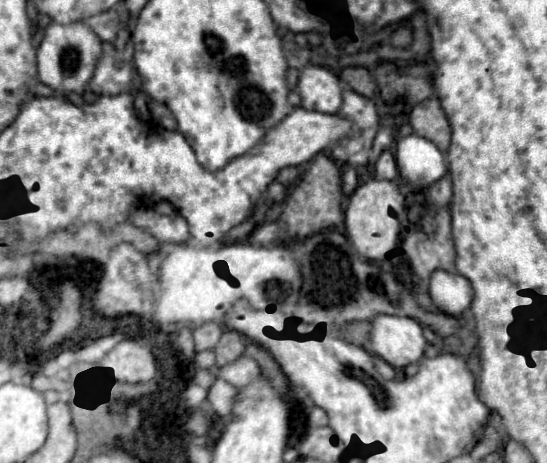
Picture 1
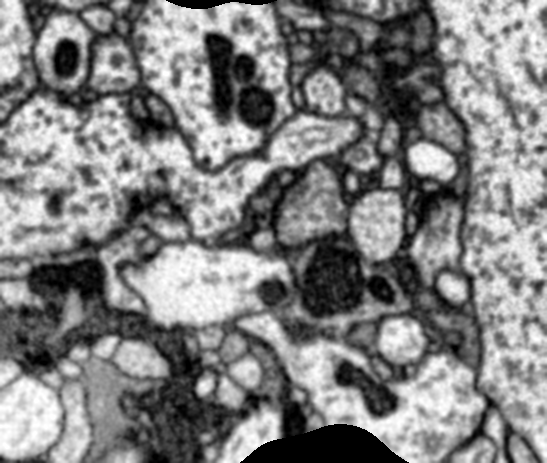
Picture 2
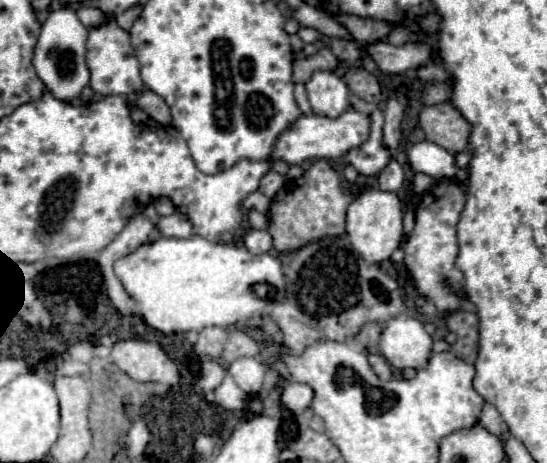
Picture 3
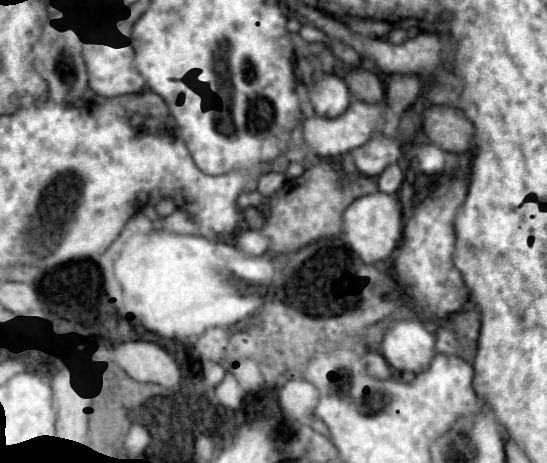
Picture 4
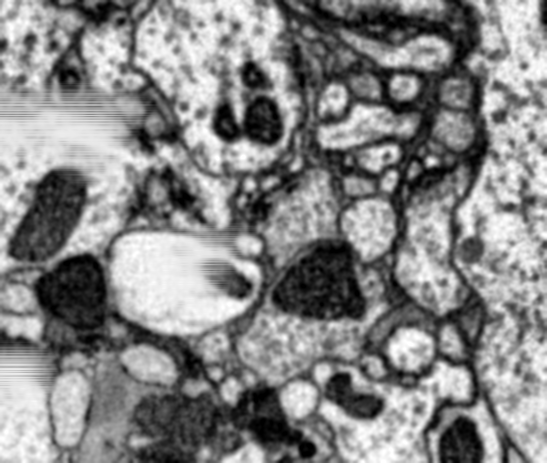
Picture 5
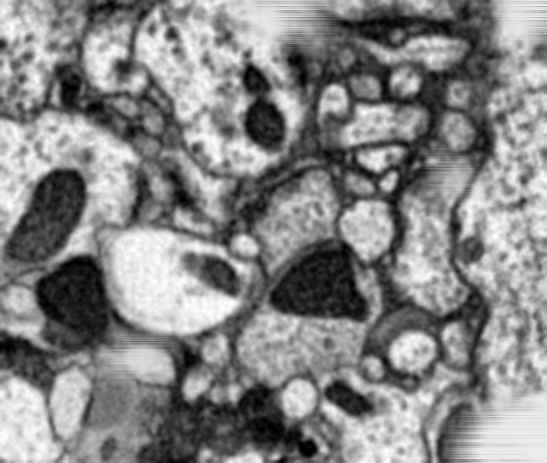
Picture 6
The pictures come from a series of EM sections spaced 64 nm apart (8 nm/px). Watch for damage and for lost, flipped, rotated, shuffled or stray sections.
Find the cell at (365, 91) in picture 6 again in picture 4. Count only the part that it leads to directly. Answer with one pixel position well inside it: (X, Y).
(365, 86)

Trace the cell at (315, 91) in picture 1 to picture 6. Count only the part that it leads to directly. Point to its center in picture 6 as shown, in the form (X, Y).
(333, 105)

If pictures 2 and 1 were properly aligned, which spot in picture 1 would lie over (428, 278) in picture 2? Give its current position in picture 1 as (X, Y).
(424, 279)

